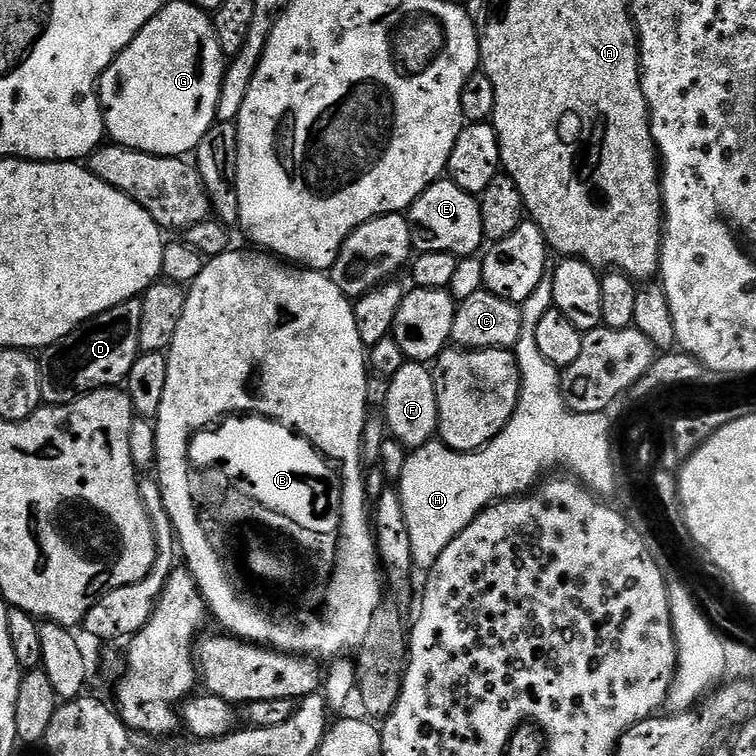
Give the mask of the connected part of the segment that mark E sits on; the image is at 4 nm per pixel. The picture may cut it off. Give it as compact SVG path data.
M441 178L422 190L406 215L412 231L412 246L417 253L438 251L463 258L475 256L485 247L479 199L462 190L462 186L454 186L450 179Z

